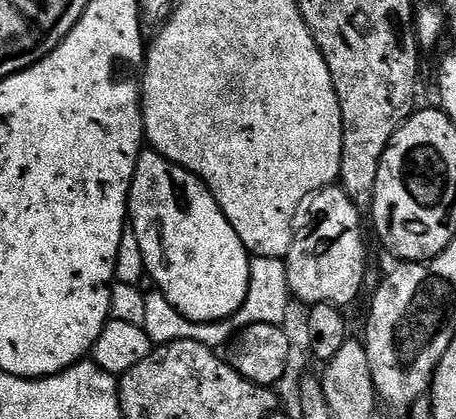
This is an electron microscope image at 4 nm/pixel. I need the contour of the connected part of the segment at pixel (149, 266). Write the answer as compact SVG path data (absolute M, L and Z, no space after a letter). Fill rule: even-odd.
M144 150L133 173L127 210L130 230L137 237L137 245L141 245L146 278L155 282L154 290L163 294L177 313L193 323L211 323L230 319L239 310L249 293L252 256L245 249L241 237L237 237L233 225L229 225L209 189L196 175L170 163L156 151Z

